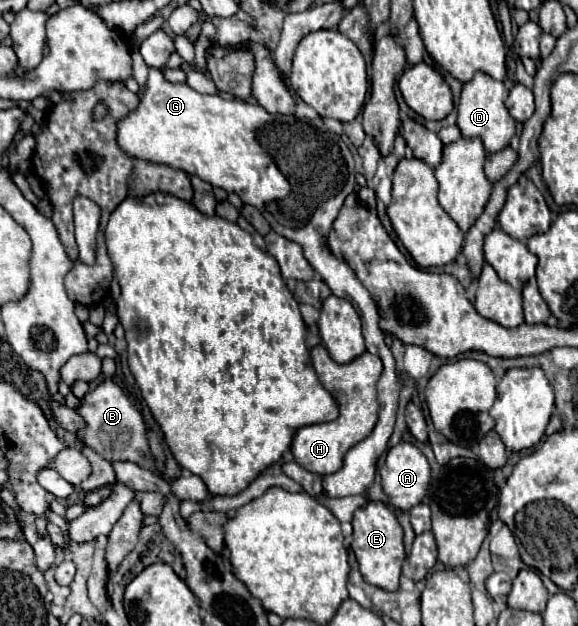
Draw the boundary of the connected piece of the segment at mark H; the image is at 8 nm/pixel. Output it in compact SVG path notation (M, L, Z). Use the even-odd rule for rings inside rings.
M318 344L310 350L310 358L322 386L330 394L340 394L340 396L336 396L340 414L332 422L298 428L292 438L292 454L294 454L294 460L302 468L306 468L314 474L326 476L326 474L334 474L336 470L340 470L346 450L350 450L362 438L366 438L378 420L376 382L382 374L382 360L370 352L364 352L348 364L338 364L328 356L328 350L322 344ZM342 394L346 394L346 396L342 396Z

